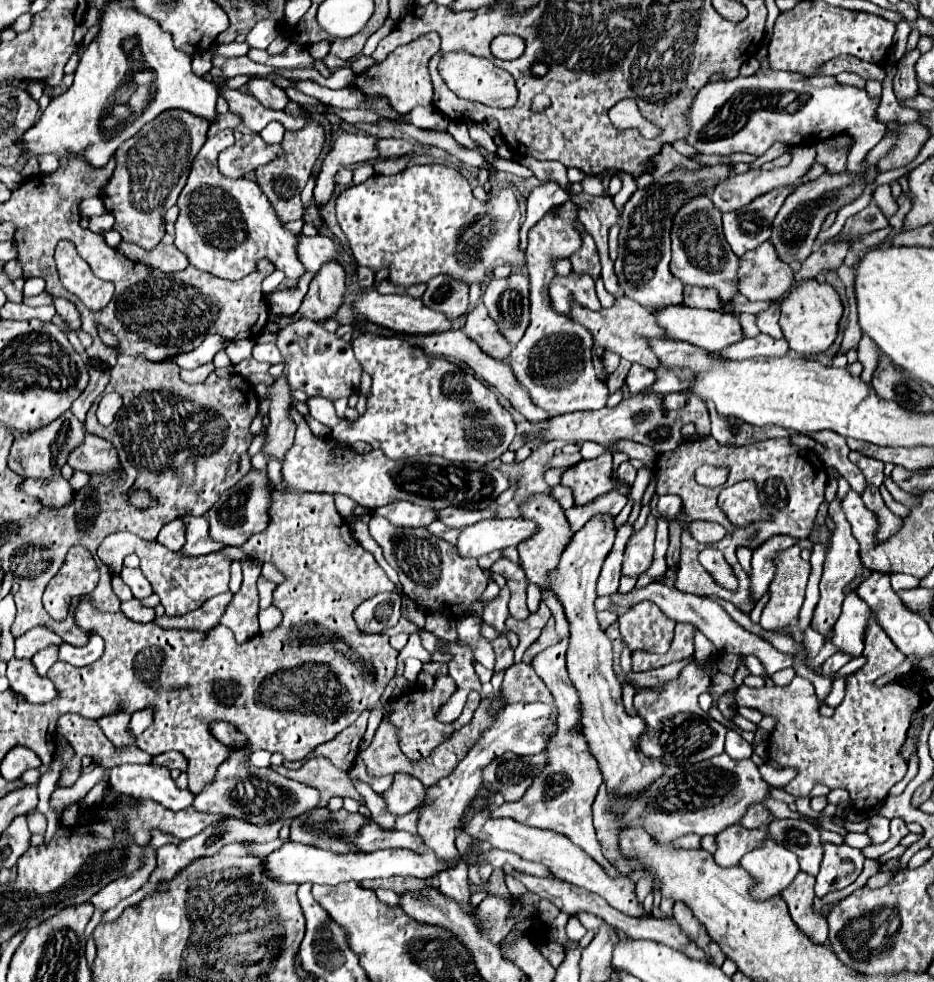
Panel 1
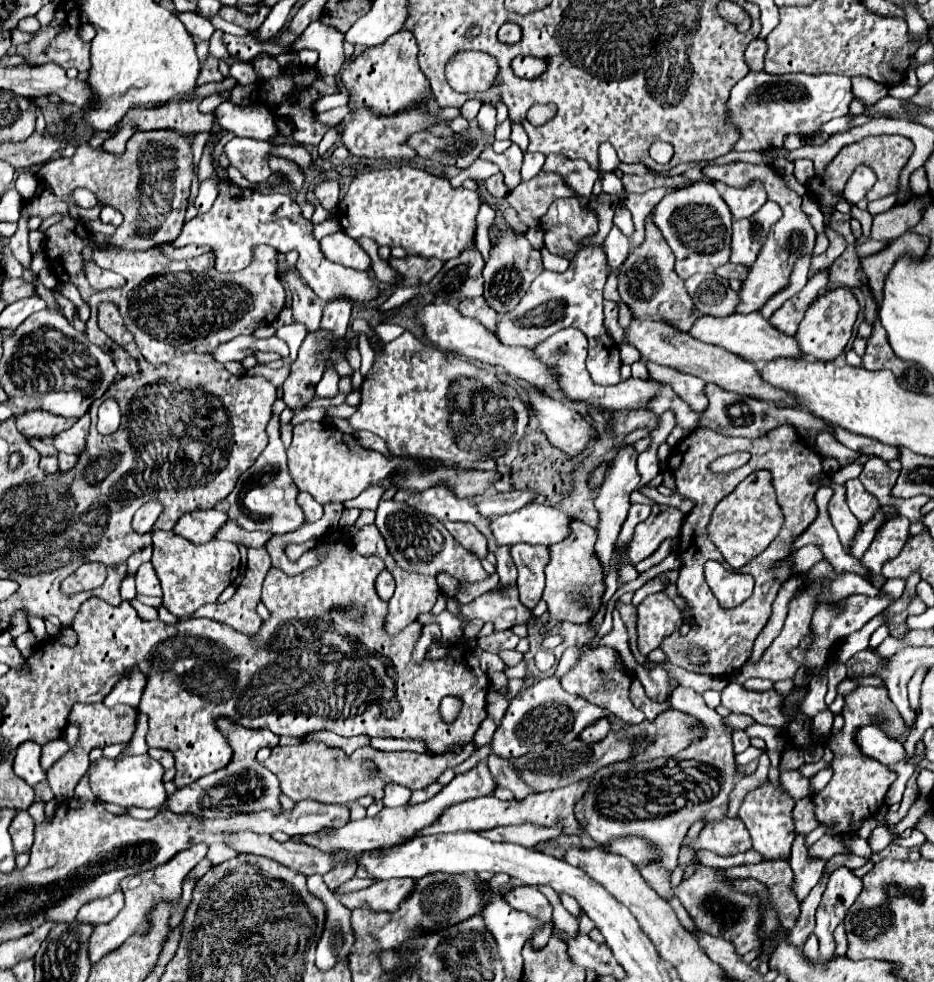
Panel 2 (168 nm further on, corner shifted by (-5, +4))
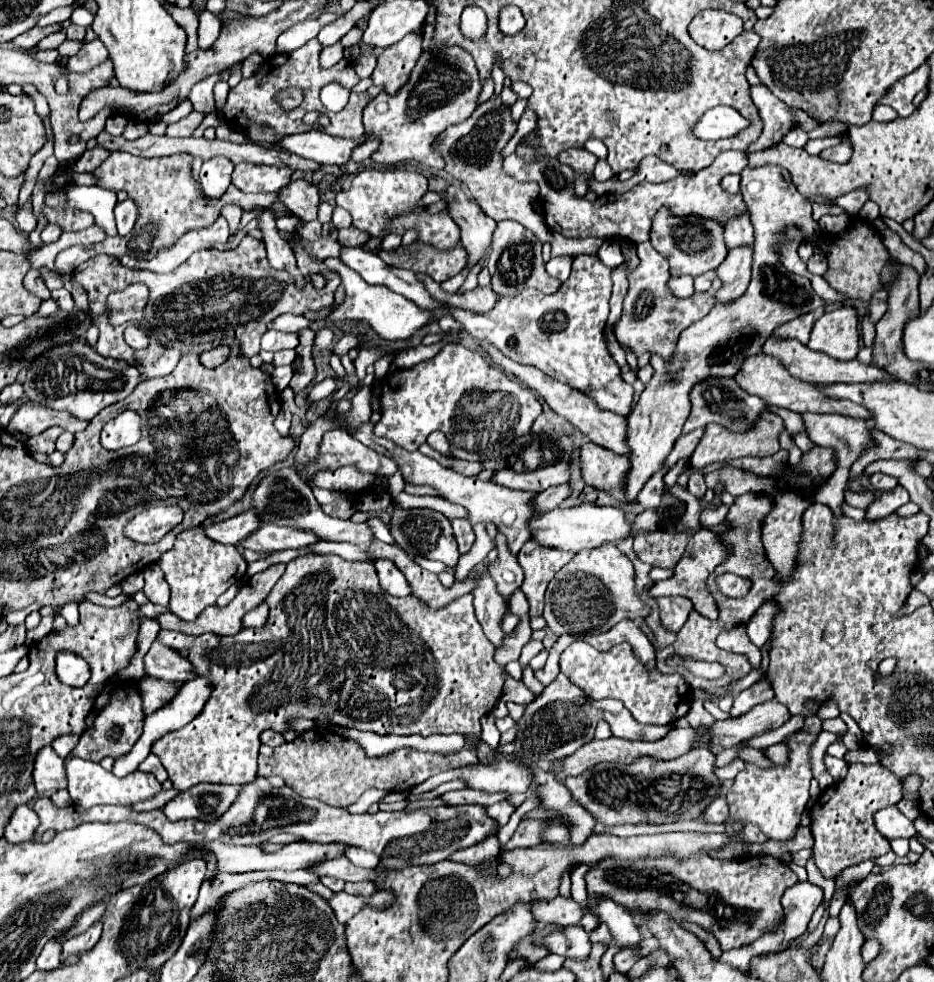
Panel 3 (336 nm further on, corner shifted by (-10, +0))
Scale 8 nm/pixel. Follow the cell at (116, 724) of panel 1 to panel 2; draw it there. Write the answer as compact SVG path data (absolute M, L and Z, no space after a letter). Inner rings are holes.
M139 672L137 676L127 676L121 680L121 684L117 684L117 688L113 688L113 692L104 699L103 703L107 708L113 708L117 704L127 704L137 710L143 686L145 686L145 676L141 676Z

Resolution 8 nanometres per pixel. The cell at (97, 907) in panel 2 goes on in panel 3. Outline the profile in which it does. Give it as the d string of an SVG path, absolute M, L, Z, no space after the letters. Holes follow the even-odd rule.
M94 924L94 928L86 930L84 934L78 934L78 936L72 936L64 942L64 950L62 950L62 956L60 956L60 962L64 966L66 958L70 956L82 956L86 954L88 950L94 948L94 944L98 942L100 938L100 932L102 932L102 924Z

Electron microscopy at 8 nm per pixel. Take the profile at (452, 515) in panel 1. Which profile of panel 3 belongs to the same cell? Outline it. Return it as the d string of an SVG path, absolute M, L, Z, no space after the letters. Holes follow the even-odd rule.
M570 484L552 486L552 488L548 488L548 490L544 490L544 492L540 492L540 494L536 496L536 508L540 508L542 512L554 510L554 508L558 508L570 494L572 494Z

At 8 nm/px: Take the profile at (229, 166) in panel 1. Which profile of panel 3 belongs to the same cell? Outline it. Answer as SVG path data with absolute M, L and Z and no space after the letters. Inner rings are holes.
M238 164L232 174L232 184L242 192L280 192L290 184L292 168Z

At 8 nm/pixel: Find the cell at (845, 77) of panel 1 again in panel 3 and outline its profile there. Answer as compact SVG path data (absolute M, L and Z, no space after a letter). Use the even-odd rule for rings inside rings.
M876 106L872 118L878 120L878 122L892 122L892 120L898 118L898 114L896 114L896 110L890 108L890 106Z

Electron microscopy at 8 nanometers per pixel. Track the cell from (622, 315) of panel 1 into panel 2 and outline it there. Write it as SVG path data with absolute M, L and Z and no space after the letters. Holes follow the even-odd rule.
M633 318L627 328L627 344L631 344L633 348L641 352L643 362L655 362L661 366L675 368L679 372L695 374L703 378L705 382L713 382L741 396L755 396L755 398L773 400L773 402L781 400L781 392L777 392L775 388L769 388L769 384L761 384L757 376L757 368L753 364L747 364L745 360L741 360L739 356L731 352L725 352L723 348L715 348L701 340L695 340L693 336L689 336L689 332L681 332L679 328L673 328L671 324Z

